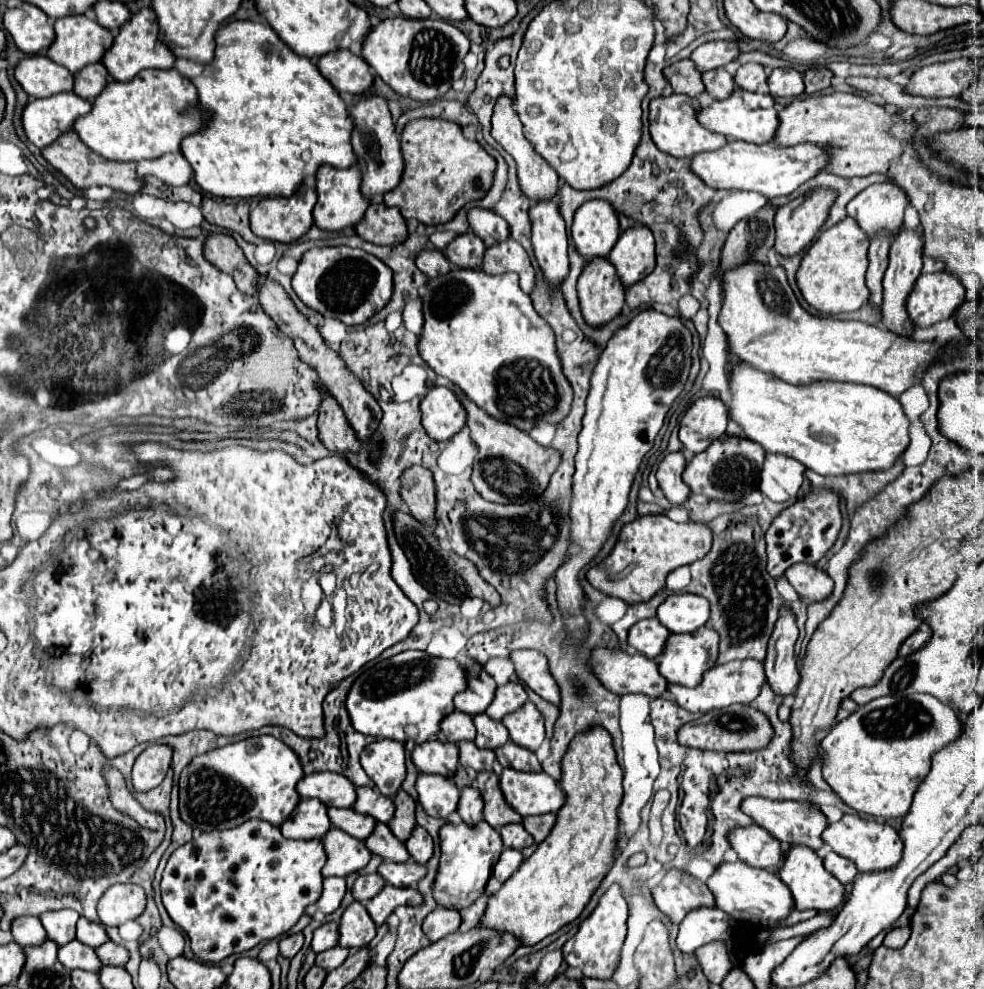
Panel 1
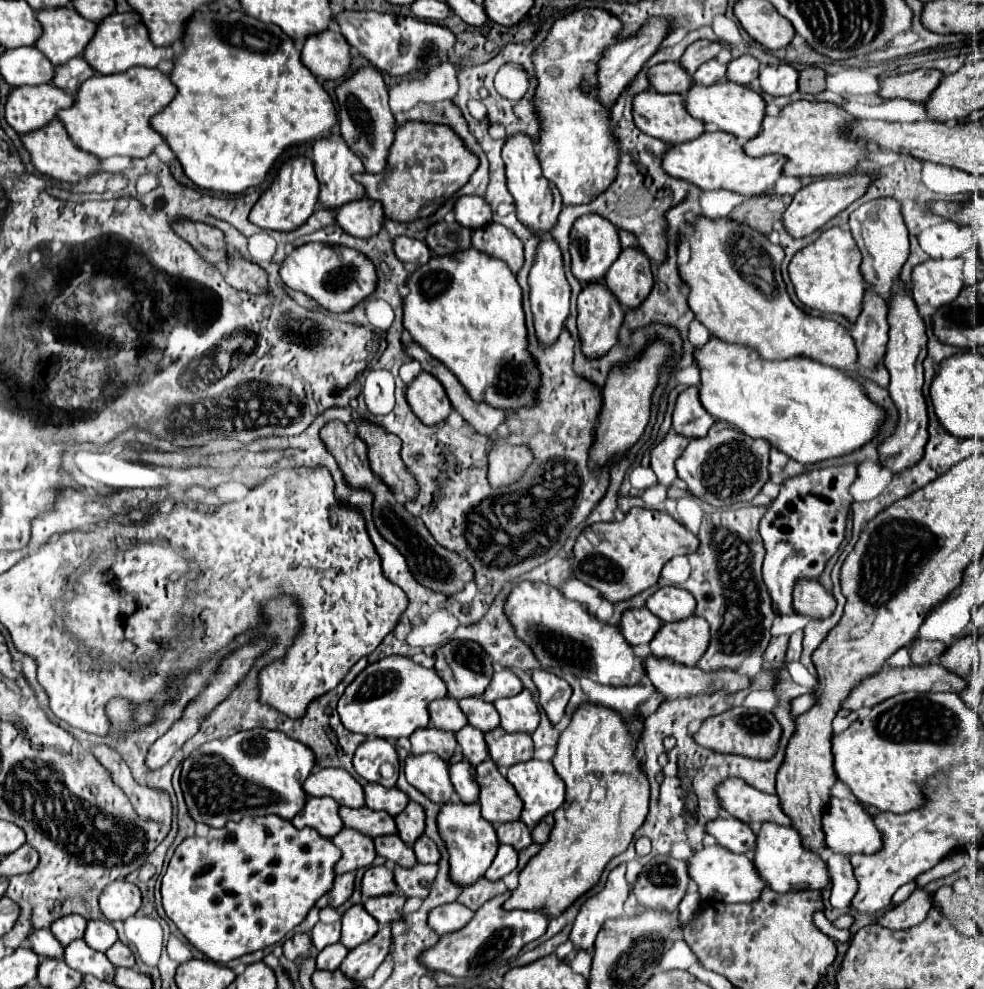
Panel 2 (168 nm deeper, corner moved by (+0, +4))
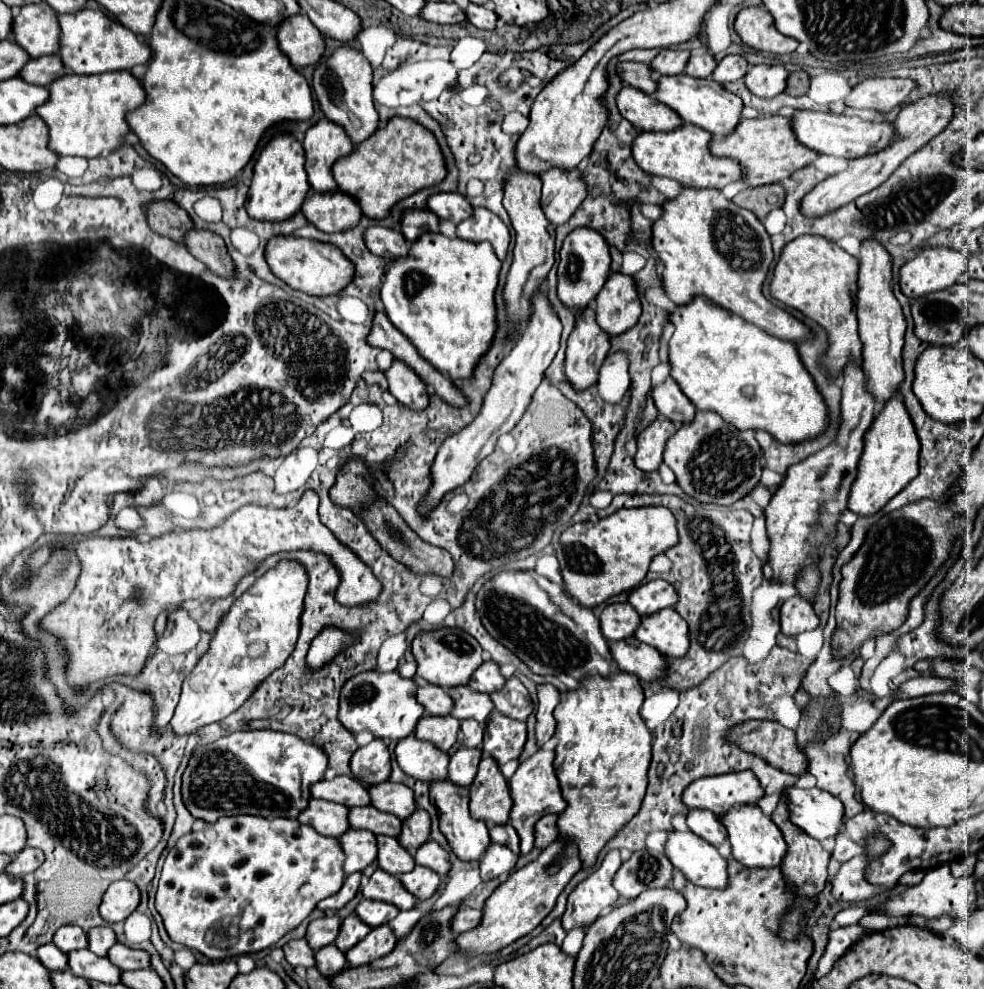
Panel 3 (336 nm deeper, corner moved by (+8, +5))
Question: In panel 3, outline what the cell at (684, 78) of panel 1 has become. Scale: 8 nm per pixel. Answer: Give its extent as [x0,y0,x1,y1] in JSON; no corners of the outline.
[616,63,656,95]

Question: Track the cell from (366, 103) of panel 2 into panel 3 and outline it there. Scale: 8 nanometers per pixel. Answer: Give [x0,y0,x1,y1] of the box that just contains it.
[312,45,378,143]

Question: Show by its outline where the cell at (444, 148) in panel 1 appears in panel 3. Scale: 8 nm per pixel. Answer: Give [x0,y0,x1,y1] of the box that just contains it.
[332,117,446,219]

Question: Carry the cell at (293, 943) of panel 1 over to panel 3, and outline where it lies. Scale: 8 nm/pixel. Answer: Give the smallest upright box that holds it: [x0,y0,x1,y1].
[284,939,316,967]

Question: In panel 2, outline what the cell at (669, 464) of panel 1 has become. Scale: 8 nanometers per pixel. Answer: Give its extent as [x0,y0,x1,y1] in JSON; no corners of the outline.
[650,432,690,488]

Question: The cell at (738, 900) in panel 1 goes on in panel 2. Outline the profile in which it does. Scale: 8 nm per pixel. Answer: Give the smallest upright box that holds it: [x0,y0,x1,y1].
[688,844,766,904]

